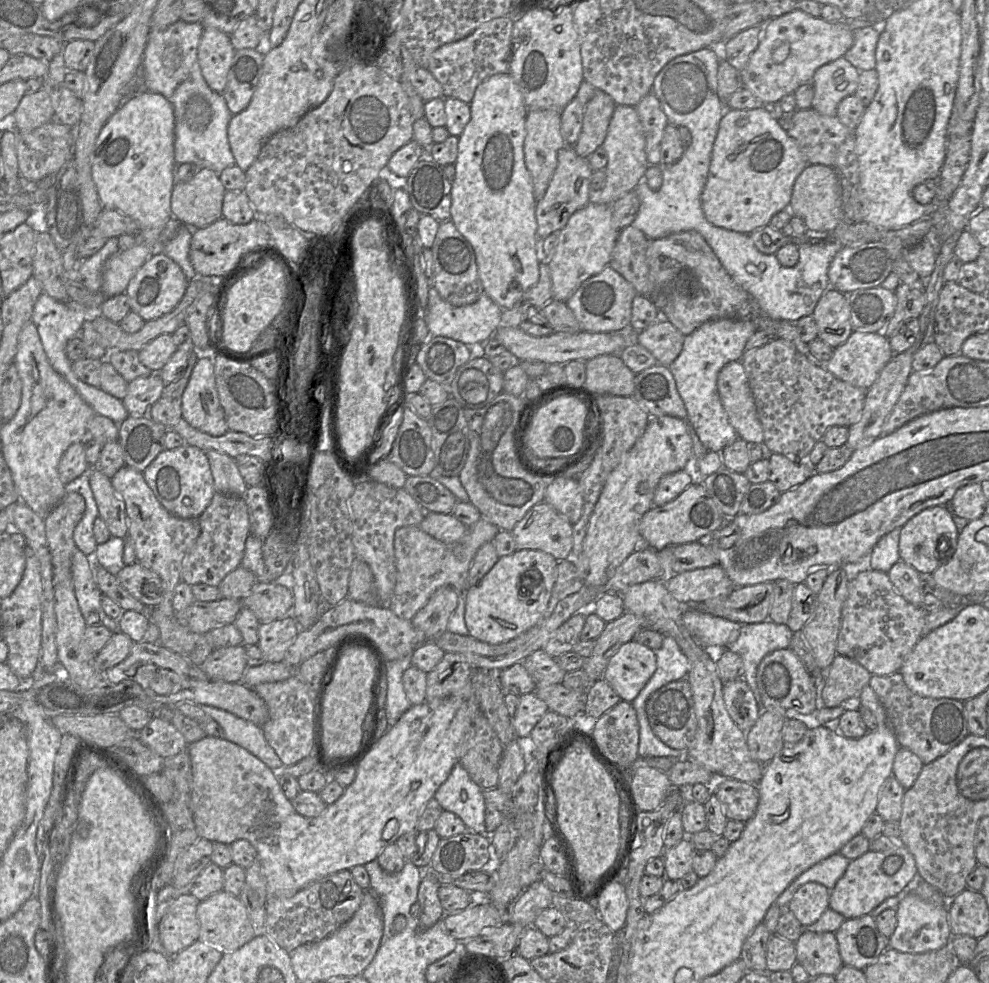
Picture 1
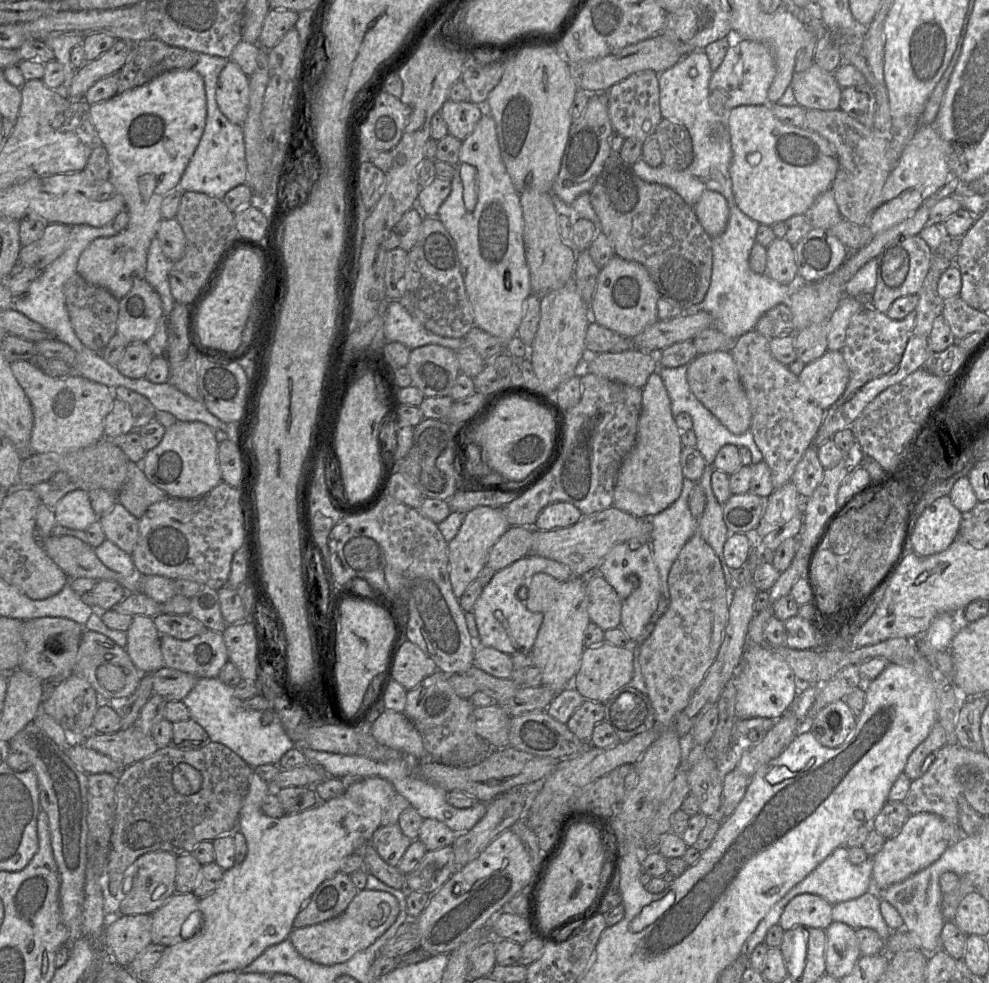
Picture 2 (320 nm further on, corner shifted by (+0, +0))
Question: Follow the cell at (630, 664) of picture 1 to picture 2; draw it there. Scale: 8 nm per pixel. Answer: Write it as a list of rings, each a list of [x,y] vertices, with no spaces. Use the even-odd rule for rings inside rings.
[[[606,641],[586,647],[582,654],[579,670],[571,685],[579,691],[584,699],[605,704],[614,692],[631,682],[634,675],[633,660],[631,649]]]

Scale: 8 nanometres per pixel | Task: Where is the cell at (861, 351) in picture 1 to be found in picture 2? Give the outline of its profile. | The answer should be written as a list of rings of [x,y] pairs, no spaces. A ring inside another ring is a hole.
[[[826,351],[798,375],[807,397],[826,411],[844,393],[850,371],[841,351]]]

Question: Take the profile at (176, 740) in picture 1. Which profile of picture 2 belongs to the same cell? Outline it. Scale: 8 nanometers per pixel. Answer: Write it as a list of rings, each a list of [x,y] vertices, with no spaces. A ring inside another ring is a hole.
[[[137,725],[114,734],[90,732],[83,744],[121,763],[123,767],[146,759],[159,749],[152,735],[143,733]]]

